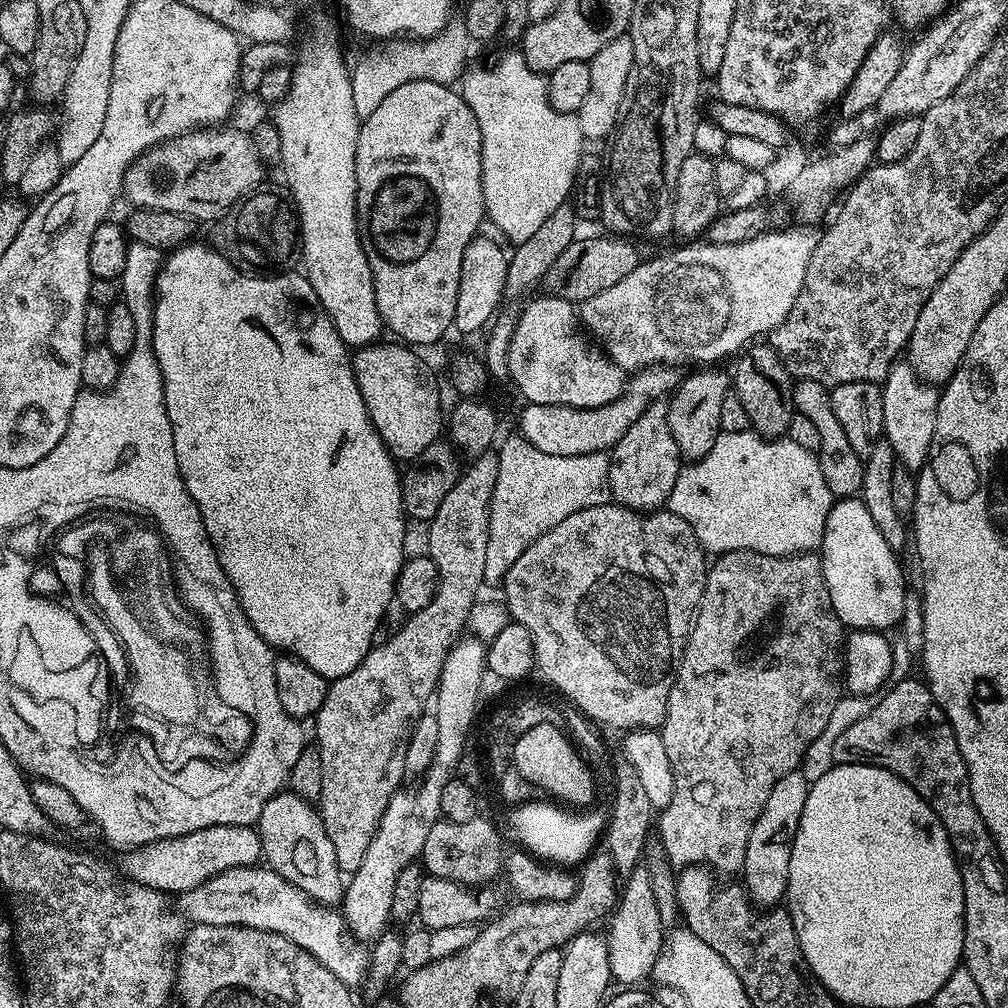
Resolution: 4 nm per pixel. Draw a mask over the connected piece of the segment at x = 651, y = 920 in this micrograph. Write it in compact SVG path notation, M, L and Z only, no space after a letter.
M647 867L635 868L625 884L628 885L625 888L623 885L622 895L607 921L606 939L613 981L620 986L636 986L639 980L647 981L651 977L652 967L664 946L666 926L658 914L658 902L654 902L654 886L650 886Z

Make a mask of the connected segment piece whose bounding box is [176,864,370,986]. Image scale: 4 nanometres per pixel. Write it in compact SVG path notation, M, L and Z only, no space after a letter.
M267 866L235 867L231 872L216 875L202 886L179 893L176 909L185 921L195 925L245 925L282 934L305 948L334 978L349 986L363 985L370 969L369 949L348 931L343 915L335 907L316 903Z

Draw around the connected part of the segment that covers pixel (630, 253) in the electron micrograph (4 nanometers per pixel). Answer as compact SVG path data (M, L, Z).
M603 234L604 236L592 236L589 240L576 238L572 244L566 246L566 250L559 254L553 266L544 275L542 288L547 295L557 296L568 301L573 306L579 306L584 301L601 296L610 286L622 282L630 270L637 268L642 263L640 248L635 239L617 236L615 234Z

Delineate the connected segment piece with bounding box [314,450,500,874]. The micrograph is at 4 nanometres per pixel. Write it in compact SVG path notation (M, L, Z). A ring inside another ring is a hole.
M489 450L475 457L469 464L472 465L469 468L467 465L461 471L458 482L450 490L450 494L442 498L438 514L434 514L434 518L426 524L426 555L438 566L440 575L438 590L434 598L430 598L430 606L422 606L422 610L411 613L407 617L408 621L385 644L377 643L368 651L366 658L353 672L331 681L326 702L322 702L314 717L314 744L320 749L322 758L322 794L318 801L318 811L326 826L326 834L330 834L334 858L338 858L338 866L344 874L356 872L358 866L362 866L362 858L366 858L370 838L374 838L374 830L378 830L378 822L390 798L395 792L400 791L405 783L406 746L410 742L410 734L418 718L425 715L427 708L424 707L427 704L429 707L430 701L435 697L444 658L457 637L465 631L468 616L478 603L479 596L476 595L479 594L480 588L485 587L488 511L492 505L494 486L498 482L500 457L495 451Z

